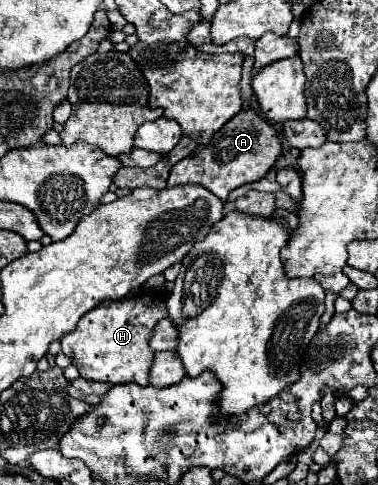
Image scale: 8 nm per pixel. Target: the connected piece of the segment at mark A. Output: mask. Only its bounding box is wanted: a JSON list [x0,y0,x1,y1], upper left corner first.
[168,109,282,201]

